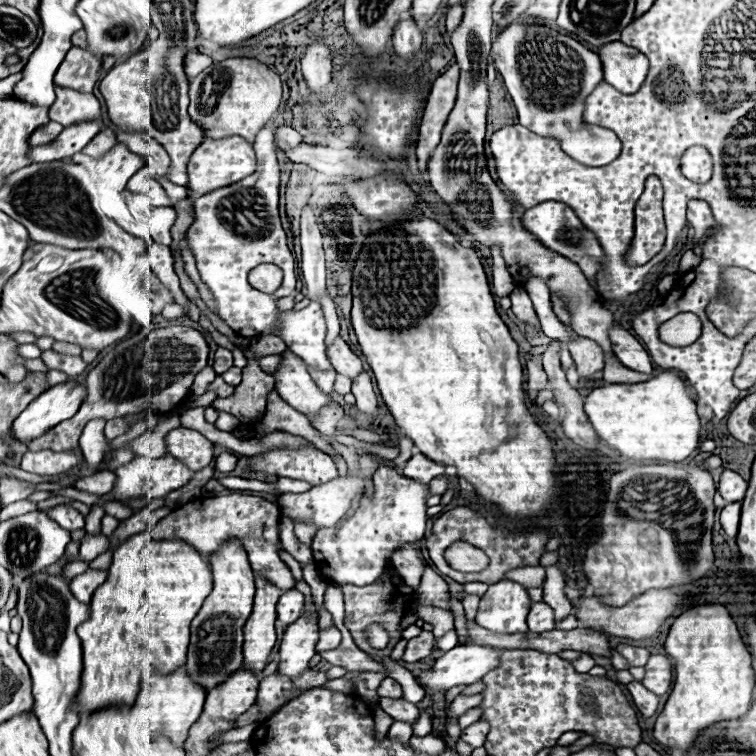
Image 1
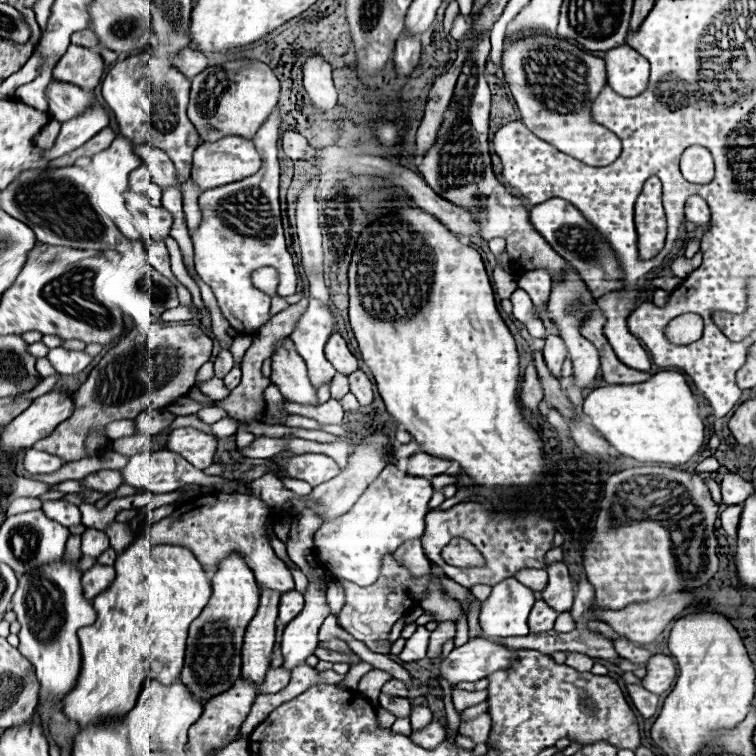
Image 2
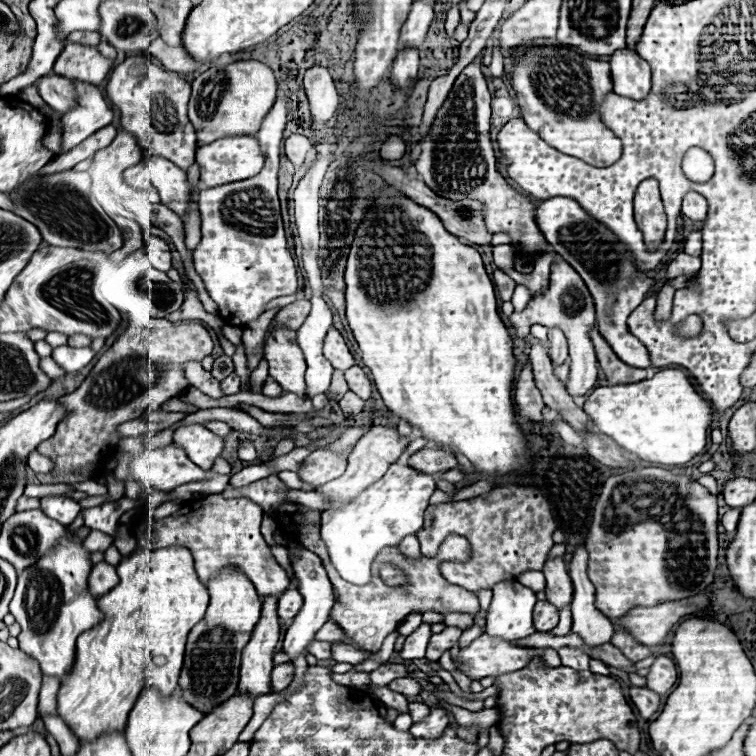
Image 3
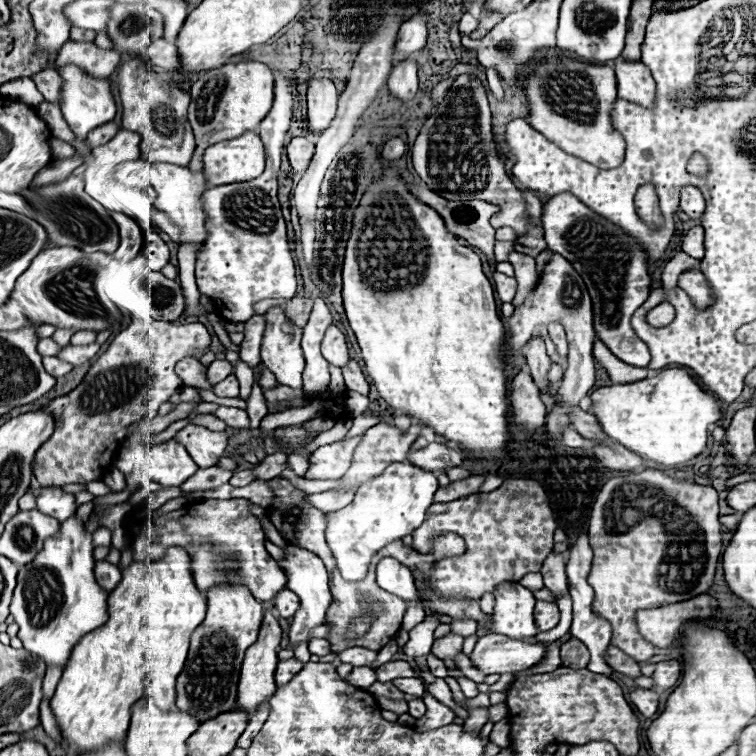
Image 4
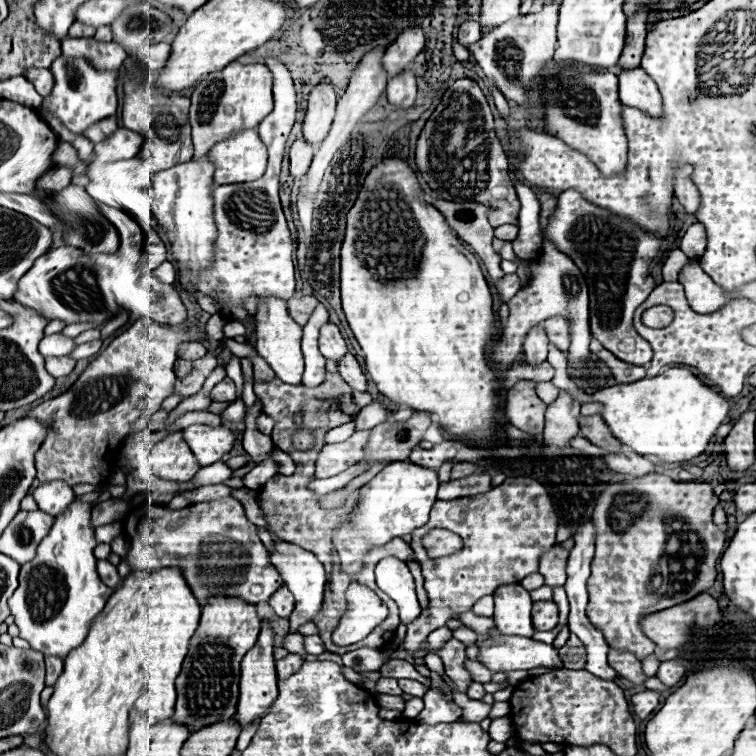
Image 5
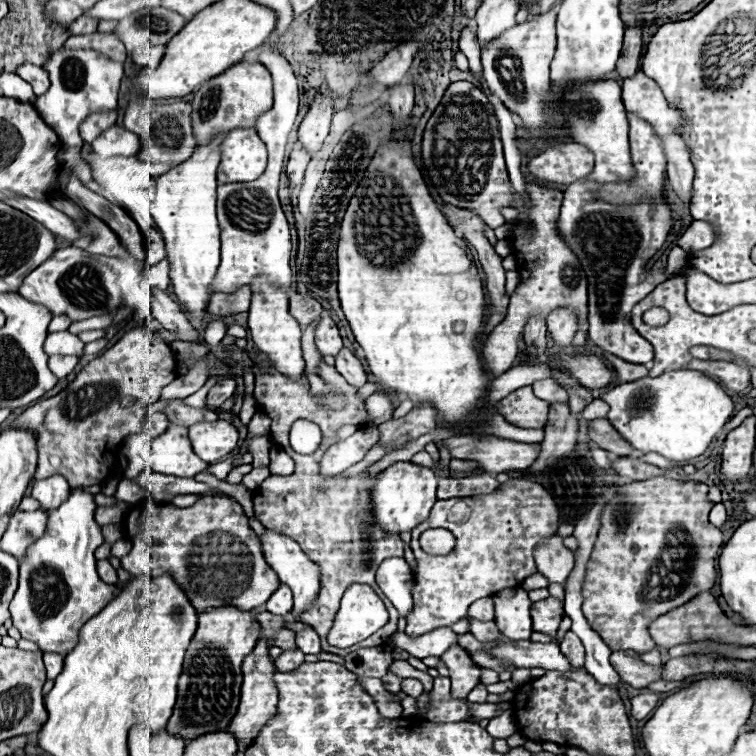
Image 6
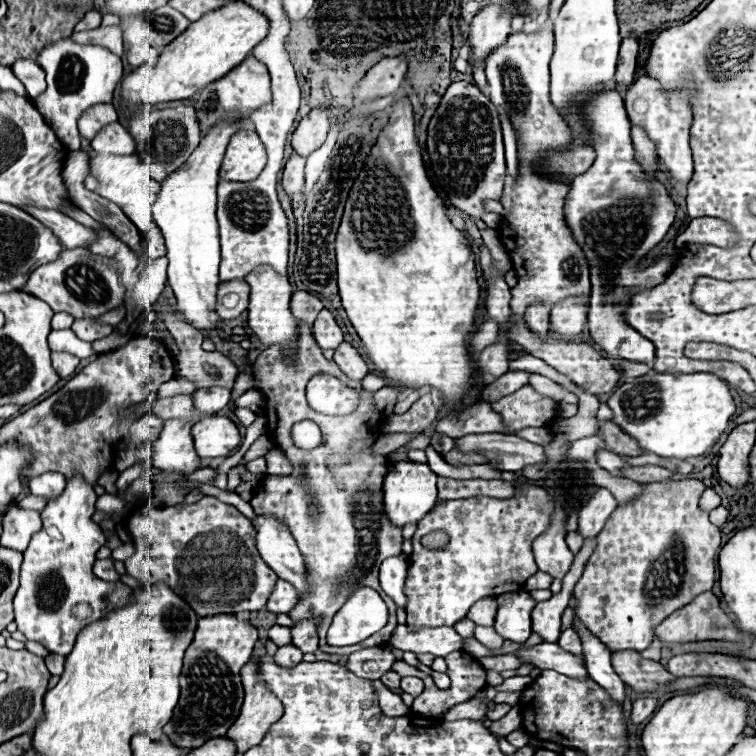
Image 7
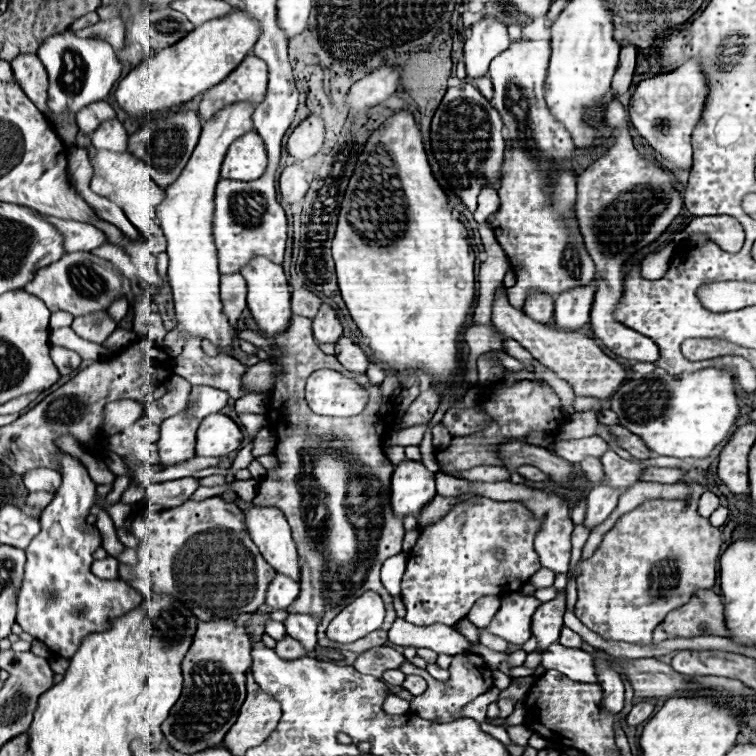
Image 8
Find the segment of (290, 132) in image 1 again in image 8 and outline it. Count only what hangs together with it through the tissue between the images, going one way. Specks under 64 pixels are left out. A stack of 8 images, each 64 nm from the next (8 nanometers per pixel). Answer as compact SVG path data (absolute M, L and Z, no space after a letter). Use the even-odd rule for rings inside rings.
M290 164L284 168L280 180L280 194L282 194L282 200L286 204L296 204L304 198L304 194L308 192L308 182L306 182L306 172L300 164Z

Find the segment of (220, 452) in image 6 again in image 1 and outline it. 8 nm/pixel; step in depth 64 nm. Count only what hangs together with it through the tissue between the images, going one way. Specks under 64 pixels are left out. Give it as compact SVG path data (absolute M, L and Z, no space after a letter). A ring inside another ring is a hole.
M174 428L166 436L168 452L192 470L202 470L214 460L214 442L190 428Z

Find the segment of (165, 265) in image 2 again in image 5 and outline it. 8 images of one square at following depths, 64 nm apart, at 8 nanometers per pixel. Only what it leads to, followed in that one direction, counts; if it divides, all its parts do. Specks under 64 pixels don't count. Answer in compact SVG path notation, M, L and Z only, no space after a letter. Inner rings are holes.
M146 230L146 248L144 248L144 260L150 270L158 268L166 260L166 246L160 240L160 236L154 230Z

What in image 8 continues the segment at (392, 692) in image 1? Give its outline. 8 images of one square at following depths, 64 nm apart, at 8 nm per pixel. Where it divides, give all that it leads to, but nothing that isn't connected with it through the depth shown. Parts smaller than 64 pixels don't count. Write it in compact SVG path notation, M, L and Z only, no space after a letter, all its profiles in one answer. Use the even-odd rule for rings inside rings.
M406 676L402 688L412 692L412 696L420 696L426 690L426 680L420 678L420 676Z

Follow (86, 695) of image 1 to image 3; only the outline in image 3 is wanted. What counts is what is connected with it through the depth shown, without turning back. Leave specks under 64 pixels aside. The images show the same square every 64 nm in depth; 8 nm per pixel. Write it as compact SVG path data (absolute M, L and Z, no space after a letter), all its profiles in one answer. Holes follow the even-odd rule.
M168 546L160 550L134 552L118 564L120 584L100 598L100 610L106 614L104 622L78 636L76 660L72 672L62 680L58 692L58 716L68 724L80 742L98 740L98 736L124 732L128 714L134 708L140 692L154 686L160 696L170 696L178 686L178 674L184 662L186 636L204 618L208 606L208 590L198 580L194 560L188 548Z

